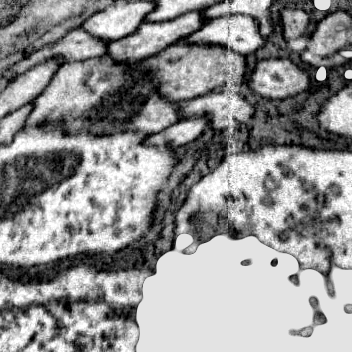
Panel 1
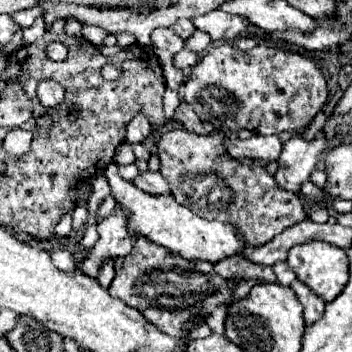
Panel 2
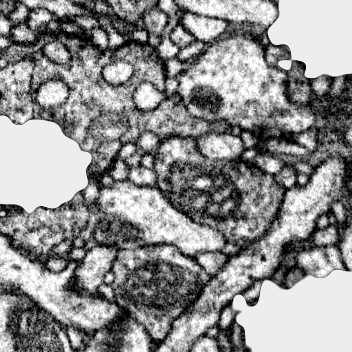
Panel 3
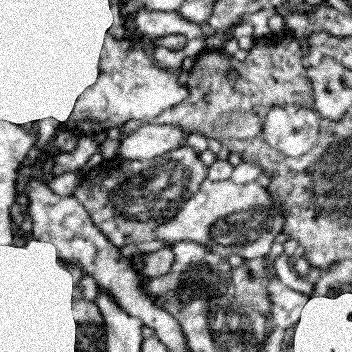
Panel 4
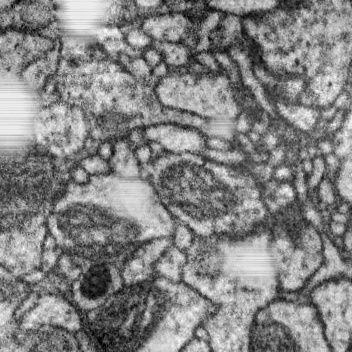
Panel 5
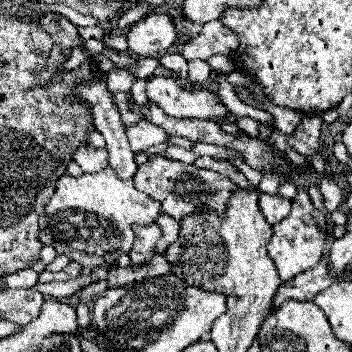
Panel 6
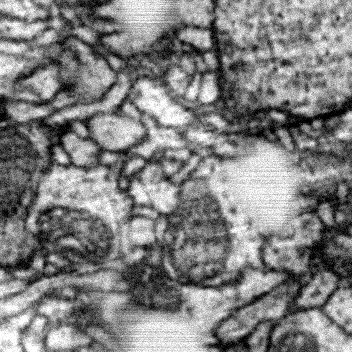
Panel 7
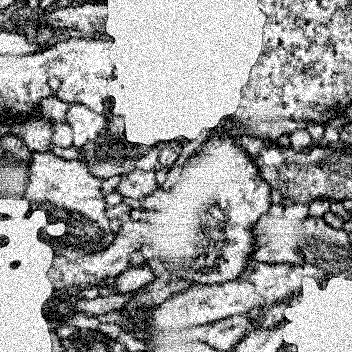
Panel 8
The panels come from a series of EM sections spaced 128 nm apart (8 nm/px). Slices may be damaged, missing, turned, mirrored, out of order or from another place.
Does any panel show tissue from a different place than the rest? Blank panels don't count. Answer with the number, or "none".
1

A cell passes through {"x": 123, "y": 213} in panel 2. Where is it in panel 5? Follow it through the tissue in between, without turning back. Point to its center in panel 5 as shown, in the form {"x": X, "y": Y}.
{"x": 52, "y": 310}

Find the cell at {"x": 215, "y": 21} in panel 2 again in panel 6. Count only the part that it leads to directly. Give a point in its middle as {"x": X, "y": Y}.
{"x": 157, "y": 32}

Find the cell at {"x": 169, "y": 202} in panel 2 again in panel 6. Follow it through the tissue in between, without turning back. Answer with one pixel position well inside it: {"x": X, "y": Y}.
{"x": 92, "y": 219}

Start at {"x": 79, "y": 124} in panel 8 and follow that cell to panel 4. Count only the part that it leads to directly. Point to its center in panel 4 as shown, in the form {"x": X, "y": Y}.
{"x": 145, "y": 143}

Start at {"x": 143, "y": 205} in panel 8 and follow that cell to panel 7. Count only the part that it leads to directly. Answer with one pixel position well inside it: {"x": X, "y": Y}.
{"x": 180, "y": 177}

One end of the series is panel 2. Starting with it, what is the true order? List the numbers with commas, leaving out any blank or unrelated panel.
2, 3, 4, 5, 6, 7, 8

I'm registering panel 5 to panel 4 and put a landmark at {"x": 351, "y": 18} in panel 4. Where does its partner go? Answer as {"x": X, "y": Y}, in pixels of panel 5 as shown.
{"x": 0, "y": 18}

